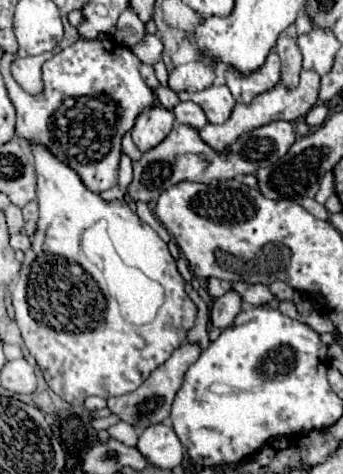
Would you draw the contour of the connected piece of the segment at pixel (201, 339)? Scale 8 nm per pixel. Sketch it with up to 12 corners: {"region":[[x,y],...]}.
{"region":[[185,283],[188,296],[198,306],[198,318],[188,332],[188,342],[200,350],[210,345],[208,306],[192,284]]}

